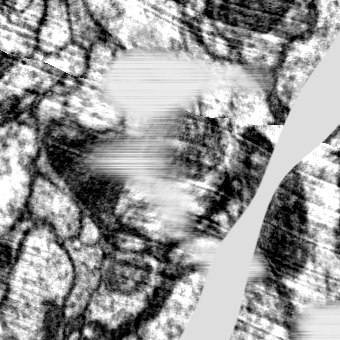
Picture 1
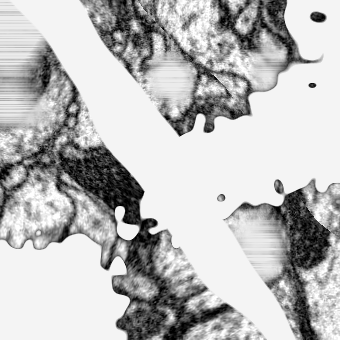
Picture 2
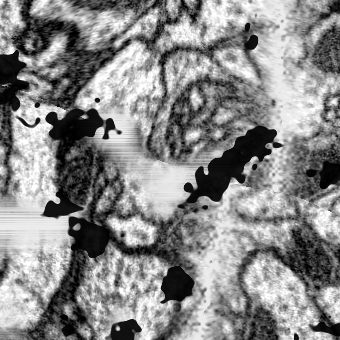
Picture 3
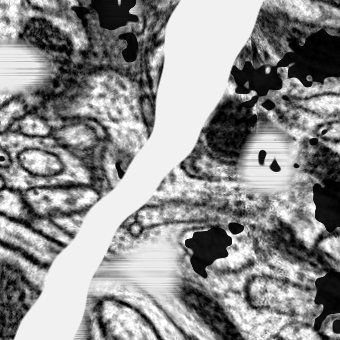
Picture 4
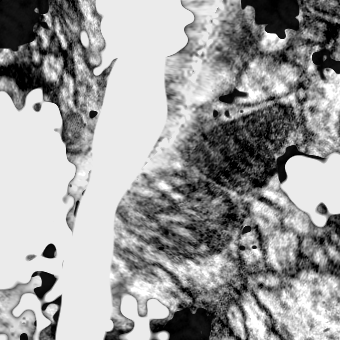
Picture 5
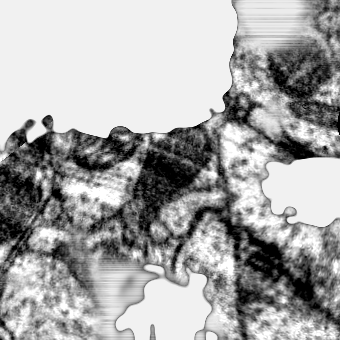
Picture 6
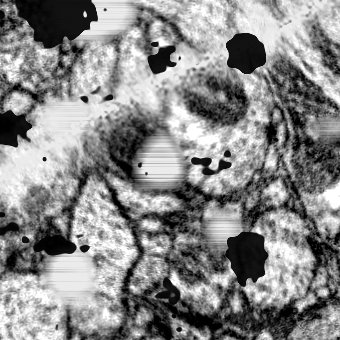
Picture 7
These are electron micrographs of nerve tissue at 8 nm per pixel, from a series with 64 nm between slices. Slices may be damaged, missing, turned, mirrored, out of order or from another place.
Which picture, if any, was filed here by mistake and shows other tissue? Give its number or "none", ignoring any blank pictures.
4

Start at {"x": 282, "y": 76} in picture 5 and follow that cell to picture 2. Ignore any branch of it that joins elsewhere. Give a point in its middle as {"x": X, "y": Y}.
{"x": 97, "y": 234}

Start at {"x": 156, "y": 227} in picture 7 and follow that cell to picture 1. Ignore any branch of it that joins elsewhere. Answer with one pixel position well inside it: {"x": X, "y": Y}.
{"x": 90, "y": 234}

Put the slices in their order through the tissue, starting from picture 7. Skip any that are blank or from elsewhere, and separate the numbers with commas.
7, 6, 1, 2, 3, 5

